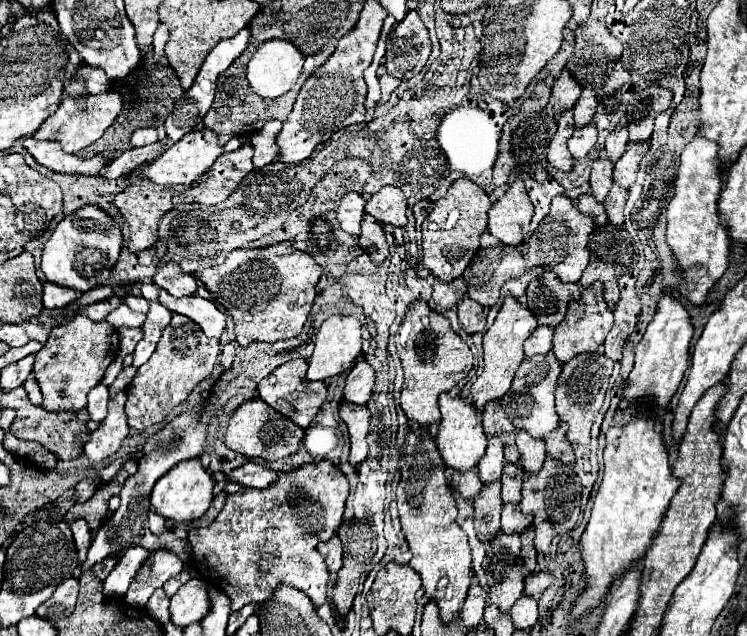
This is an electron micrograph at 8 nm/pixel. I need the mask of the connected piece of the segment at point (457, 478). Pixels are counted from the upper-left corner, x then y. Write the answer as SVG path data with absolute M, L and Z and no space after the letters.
M471 469L469 473L453 473L451 487L455 491L459 491L463 499L473 501L479 495L479 491L481 491L483 485L481 485L481 481L477 477L477 469Z

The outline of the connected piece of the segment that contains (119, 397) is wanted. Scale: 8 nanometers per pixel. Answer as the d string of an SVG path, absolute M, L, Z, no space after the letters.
M125 389L117 391L109 399L107 417L101 421L99 429L89 433L89 439L83 445L83 455L89 459L89 463L99 463L111 457L129 435L129 425L123 409L125 401L127 401L127 391Z

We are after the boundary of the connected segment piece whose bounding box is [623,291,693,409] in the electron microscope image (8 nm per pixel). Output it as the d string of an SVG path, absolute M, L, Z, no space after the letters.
M665 291L657 303L657 311L653 321L647 325L643 339L635 347L635 367L625 385L625 399L639 399L643 403L655 405L655 409L663 409L673 393L677 391L687 367L689 367L689 343L693 337L691 317L685 305L673 297L671 291Z

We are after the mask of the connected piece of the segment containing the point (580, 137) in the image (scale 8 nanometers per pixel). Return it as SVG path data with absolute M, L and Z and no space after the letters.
M591 123L587 127L575 129L573 137L569 139L569 151L575 159L583 159L583 157L587 157L587 153L593 149L595 143L597 143L597 129Z

